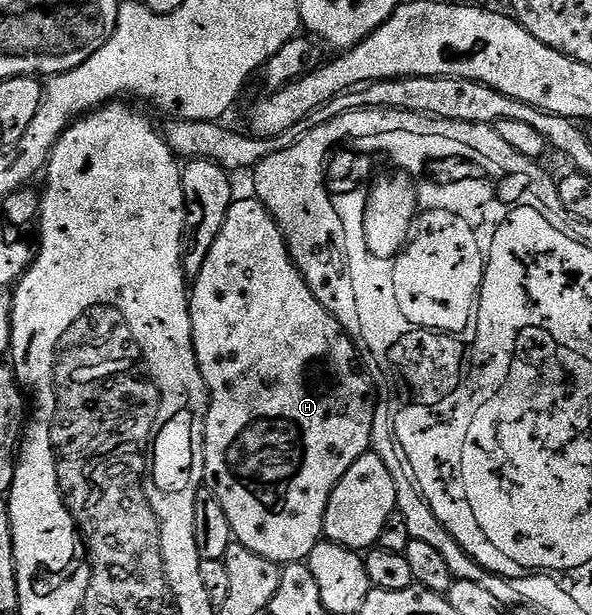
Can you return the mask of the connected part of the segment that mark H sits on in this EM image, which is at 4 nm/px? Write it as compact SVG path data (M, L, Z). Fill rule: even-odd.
M248 195L234 200L227 211L227 219L223 219L223 231L211 243L211 251L207 251L207 263L203 263L203 271L192 282L189 295L189 314L193 328L193 346L205 386L209 388L209 413L205 416L205 480L204 484L223 503L223 511L227 511L227 523L231 523L231 531L236 544L255 551L255 555L263 555L263 559L271 559L282 567L308 562L311 551L318 541L322 540L325 528L323 519L327 511L327 503L331 499L331 491L347 475L347 467L355 463L364 453L370 452L373 440L373 420L376 415L375 385L369 382L357 370L357 349L352 337L337 322L336 317L311 295L311 287L303 279L303 275L293 263L285 236L277 225L277 220L265 209L265 204L256 196Z

